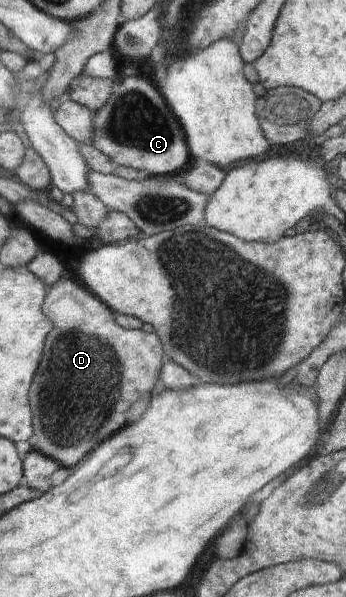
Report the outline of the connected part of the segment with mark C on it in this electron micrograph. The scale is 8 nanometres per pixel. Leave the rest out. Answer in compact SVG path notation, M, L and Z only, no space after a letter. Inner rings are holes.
M128 76L120 82L112 81L108 101L94 111L92 129L91 144L108 155L116 166L148 172L152 176L171 175L188 161L189 146L184 127L162 95L143 78Z

